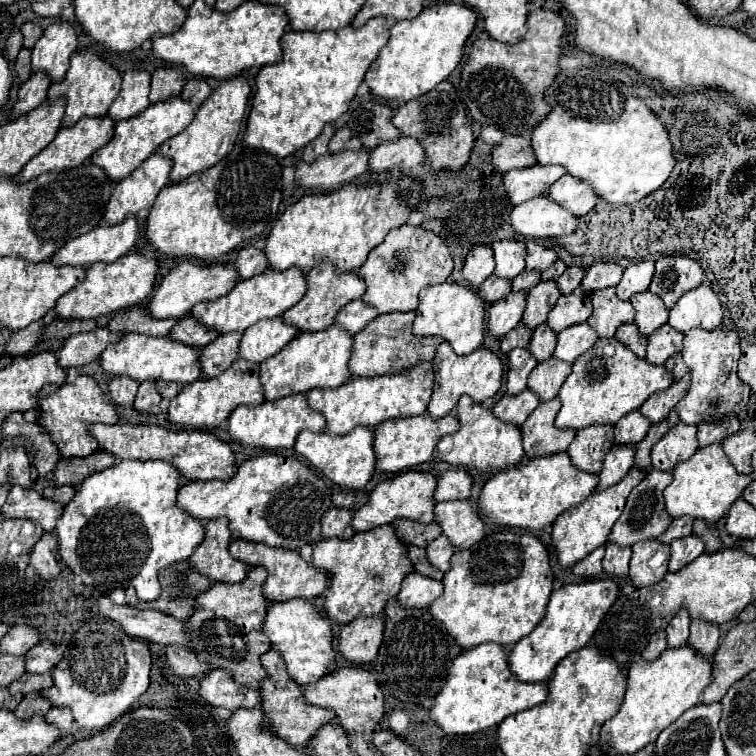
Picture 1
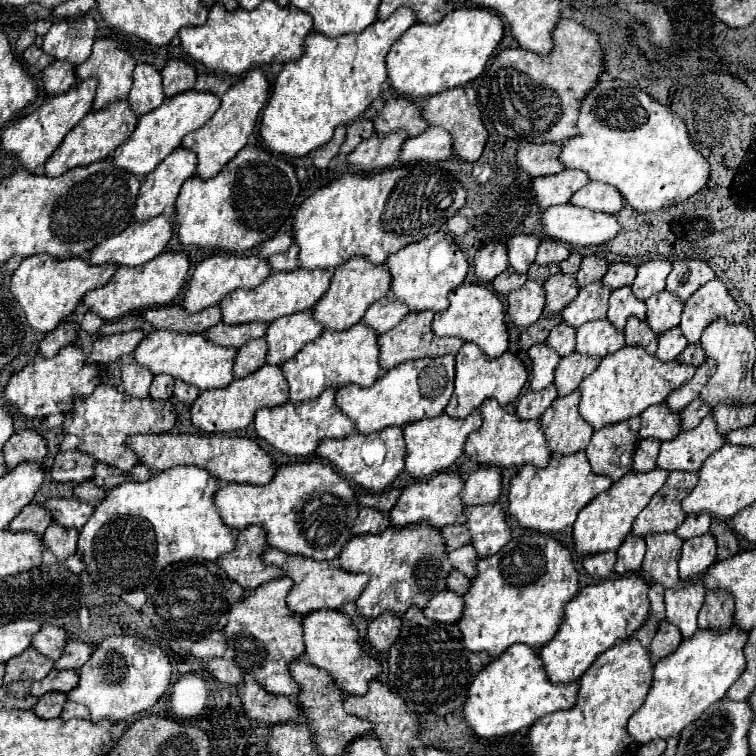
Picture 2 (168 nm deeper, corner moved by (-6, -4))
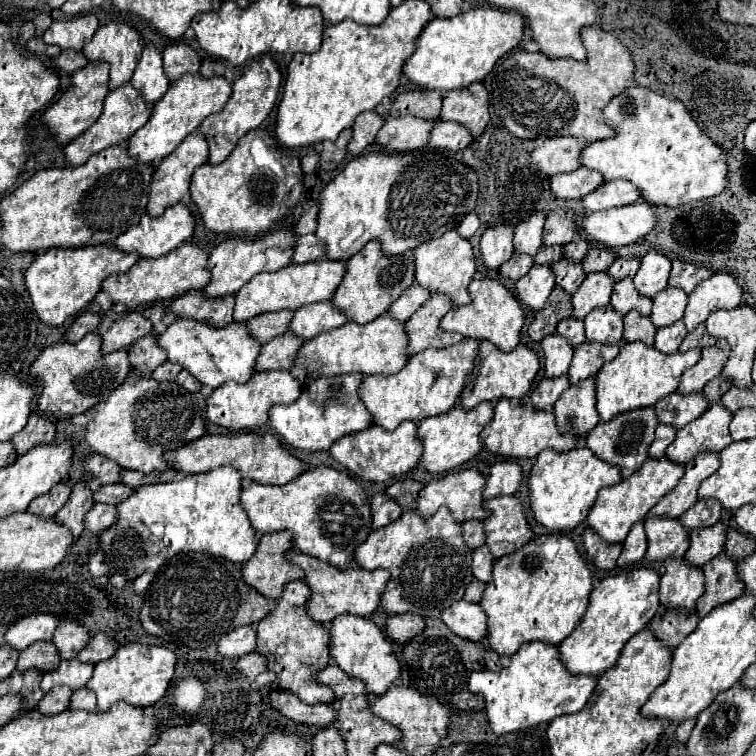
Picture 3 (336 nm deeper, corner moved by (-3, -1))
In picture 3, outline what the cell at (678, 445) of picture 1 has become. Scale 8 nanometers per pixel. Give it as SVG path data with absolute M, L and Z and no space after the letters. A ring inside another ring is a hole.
M721 403L709 407L701 417L677 431L665 457L679 465L687 465L699 453L719 453L733 439L729 435L731 415Z

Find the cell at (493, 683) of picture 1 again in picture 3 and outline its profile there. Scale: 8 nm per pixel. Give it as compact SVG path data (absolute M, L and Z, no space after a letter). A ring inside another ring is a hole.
M541 641L523 643L499 673L473 671L469 679L469 691L479 693L485 699L487 723L495 735L549 723L559 715L577 713L589 701L595 685L597 677L593 675L569 675L559 661L557 647Z

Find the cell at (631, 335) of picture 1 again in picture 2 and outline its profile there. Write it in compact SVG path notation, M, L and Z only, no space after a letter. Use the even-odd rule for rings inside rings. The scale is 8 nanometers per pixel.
M628 318L628 324L624 328L624 336L626 336L626 344L628 346L642 346L648 354L656 354L658 342L656 342L656 334L650 330L648 322L638 320L638 318Z

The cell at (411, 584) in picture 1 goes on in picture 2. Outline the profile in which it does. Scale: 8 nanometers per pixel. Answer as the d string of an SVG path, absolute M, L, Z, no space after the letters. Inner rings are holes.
M450 590L432 598L432 602L428 602L424 610L426 618L434 622L444 622L444 624L458 624L462 614L464 614L464 600L460 594Z

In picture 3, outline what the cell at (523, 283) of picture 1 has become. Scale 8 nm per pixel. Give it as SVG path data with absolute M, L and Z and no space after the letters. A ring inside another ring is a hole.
M541 247L539 253L533 257L533 263L551 267L553 263L557 263L559 257L563 257L563 249L561 247Z

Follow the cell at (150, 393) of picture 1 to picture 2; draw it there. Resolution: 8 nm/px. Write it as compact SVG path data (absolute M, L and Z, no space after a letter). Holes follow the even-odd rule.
M160 374L160 376L154 376L152 380L152 386L150 386L150 396L156 398L156 400L164 400L172 394L174 390L174 378L166 376L166 374Z

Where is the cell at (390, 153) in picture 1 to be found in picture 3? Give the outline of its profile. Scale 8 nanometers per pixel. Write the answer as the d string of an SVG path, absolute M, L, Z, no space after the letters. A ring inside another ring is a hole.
M437 121L433 125L433 131L431 131L427 145L435 147L435 149L445 149L445 151L461 151L471 141L473 141L471 133L465 127L461 127L459 123Z

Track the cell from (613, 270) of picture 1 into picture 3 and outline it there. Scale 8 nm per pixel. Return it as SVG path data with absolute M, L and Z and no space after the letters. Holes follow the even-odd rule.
M617 257L613 261L613 265L607 269L607 273L615 281L619 281L619 279L625 279L625 277L635 277L637 269L639 269L639 259L621 259L621 257Z

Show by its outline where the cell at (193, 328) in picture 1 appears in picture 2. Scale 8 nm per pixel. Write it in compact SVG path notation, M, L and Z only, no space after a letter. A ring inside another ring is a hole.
M250 322L250 324L238 324L238 326L220 324L204 334L216 344L222 344L228 348L240 348L254 338L264 338L268 326L270 326L268 322Z

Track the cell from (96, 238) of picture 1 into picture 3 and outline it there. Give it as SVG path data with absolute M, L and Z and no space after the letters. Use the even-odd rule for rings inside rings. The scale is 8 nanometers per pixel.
M173 205L173 207L165 209L165 213L161 217L155 217L155 219L149 217L149 215L143 215L139 225L131 227L129 231L121 233L115 239L113 247L123 251L123 253L137 253L137 255L141 255L145 259L157 259L157 257L167 255L171 249L179 247L187 239L191 239L193 229L195 229L195 221L193 221L191 211L187 207L183 207L183 205Z

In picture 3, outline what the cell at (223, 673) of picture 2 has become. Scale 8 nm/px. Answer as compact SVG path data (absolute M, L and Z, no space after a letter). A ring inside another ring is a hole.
M257 653L243 655L243 657L237 659L235 669L237 669L239 673L243 673L247 679L253 679L255 675L267 671L267 667L265 667L265 657L261 657L261 655L257 655Z

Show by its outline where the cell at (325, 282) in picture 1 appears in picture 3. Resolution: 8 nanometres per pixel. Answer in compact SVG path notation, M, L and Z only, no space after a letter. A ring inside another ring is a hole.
M377 241L367 243L357 255L353 255L345 263L345 275L343 281L339 283L331 303L337 305L339 311L347 315L349 321L353 323L369 323L375 317L383 315L387 307L407 289L413 285L413 263L411 255L395 255L387 257L381 253L381 247Z

